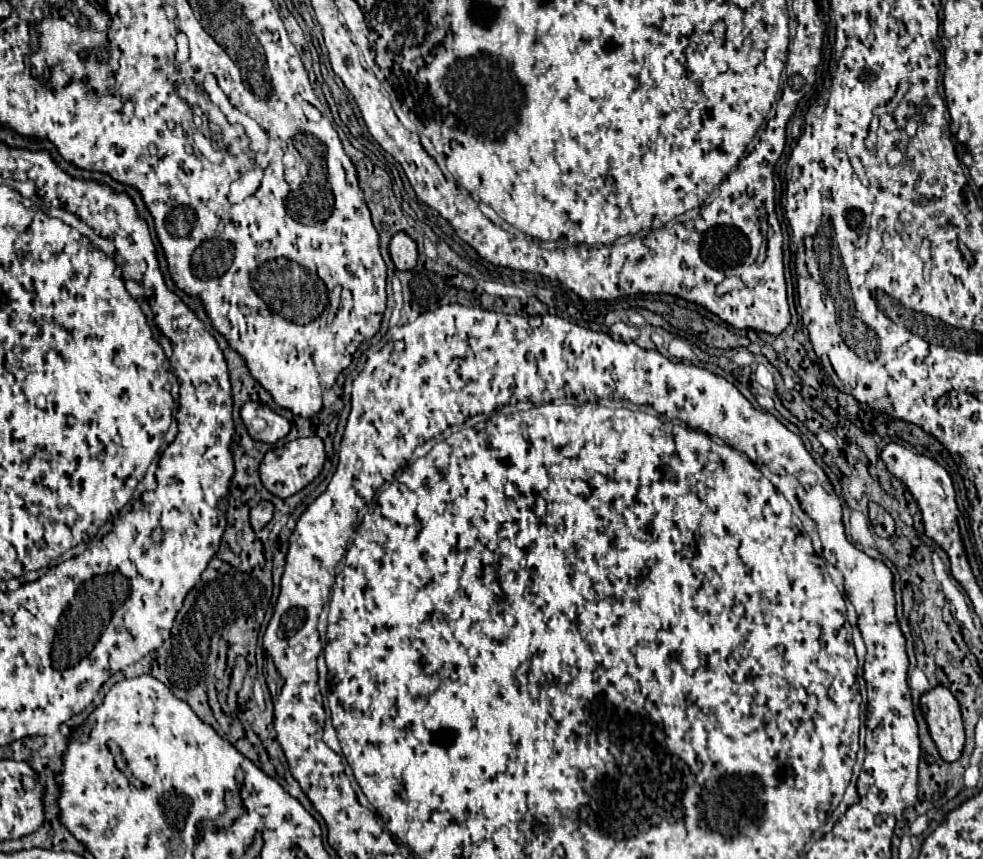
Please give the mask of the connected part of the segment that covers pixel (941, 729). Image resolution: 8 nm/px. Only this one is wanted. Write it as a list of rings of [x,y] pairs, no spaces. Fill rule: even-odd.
[[[937,686],[921,696],[921,710],[929,726],[929,734],[945,762],[959,760],[965,744],[959,702],[945,686]]]

